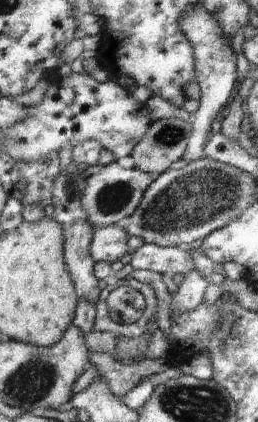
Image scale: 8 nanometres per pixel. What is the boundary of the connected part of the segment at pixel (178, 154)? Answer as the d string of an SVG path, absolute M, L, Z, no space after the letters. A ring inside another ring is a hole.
M175 117L158 120L152 125L152 129L148 131L148 135L144 137L144 141L136 147L136 151L131 155L136 162L136 168L146 173L163 174L176 166L180 166L186 153L188 153L192 135L194 135L192 120L184 121Z

